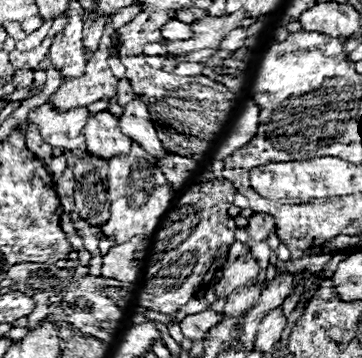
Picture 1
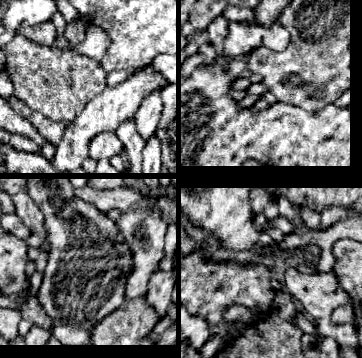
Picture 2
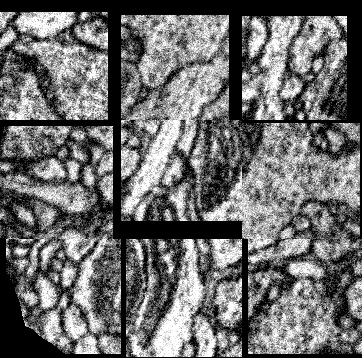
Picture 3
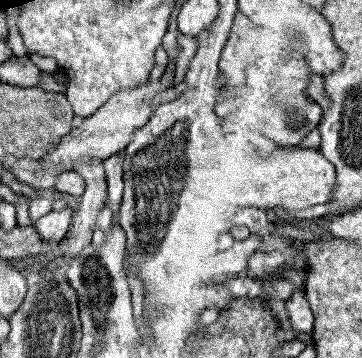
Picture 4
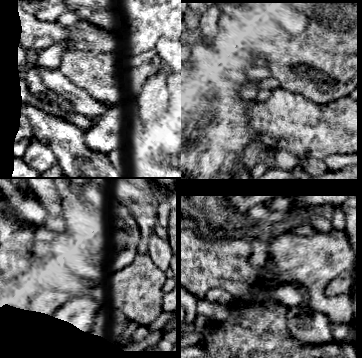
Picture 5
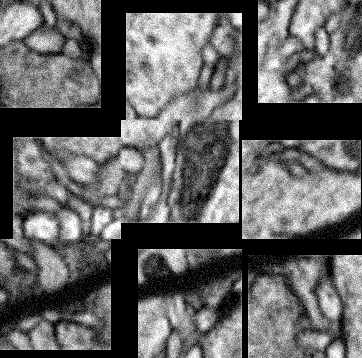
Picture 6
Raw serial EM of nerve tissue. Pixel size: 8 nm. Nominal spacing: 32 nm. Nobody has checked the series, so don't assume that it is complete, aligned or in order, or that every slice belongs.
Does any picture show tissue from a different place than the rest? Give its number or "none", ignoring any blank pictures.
1

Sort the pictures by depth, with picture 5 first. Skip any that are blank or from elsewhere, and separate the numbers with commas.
5, 2, 6, 4, 3

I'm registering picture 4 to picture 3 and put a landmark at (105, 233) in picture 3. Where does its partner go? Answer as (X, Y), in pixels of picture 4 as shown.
(46, 274)

